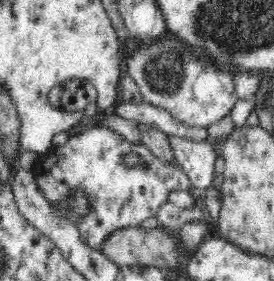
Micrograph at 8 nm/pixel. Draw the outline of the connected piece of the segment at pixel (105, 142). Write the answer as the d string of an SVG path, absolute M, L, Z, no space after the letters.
M94 125L83 132L72 135L60 147L50 148L38 153L32 169L37 188L44 193L48 203L56 210L62 210L62 202L67 202L69 192L82 189L88 199L88 214L84 214L76 225L82 242L93 249L100 249L103 240L111 232L128 227L140 227L140 224L152 216L157 216L159 209L169 202L168 196L174 190L191 190L188 175L180 166L165 164L144 144L134 144L142 160L148 162L148 170L126 170L118 164L118 140L122 136L106 125Z

